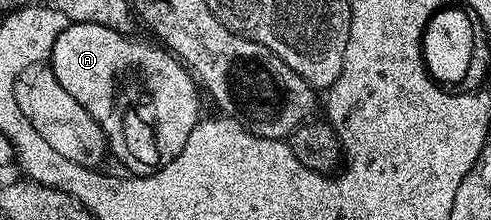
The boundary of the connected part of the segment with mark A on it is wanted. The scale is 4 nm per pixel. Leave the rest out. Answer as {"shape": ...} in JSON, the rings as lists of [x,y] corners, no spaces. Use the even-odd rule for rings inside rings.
{"shape":[[[70,22],[64,32],[56,36],[48,65],[54,71],[56,80],[60,80],[60,84],[64,84],[64,88],[68,88],[74,99],[89,112],[92,120],[100,124],[109,153],[113,157],[115,154],[130,169],[127,171],[131,175],[141,176],[154,174],[180,156],[180,148],[184,148],[192,128],[196,128],[200,120],[200,90],[190,71],[169,50],[158,44],[149,46],[130,37],[134,36],[95,22]]]}

